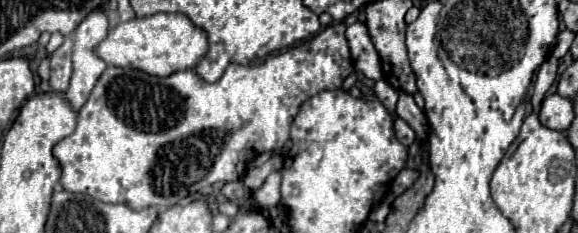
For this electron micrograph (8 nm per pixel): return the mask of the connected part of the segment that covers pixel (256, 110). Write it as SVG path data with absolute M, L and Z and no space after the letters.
M336 23L300 43L300 47L268 57L262 65L234 63L216 83L204 83L192 69L162 79L136 69L108 67L80 109L76 131L54 147L54 157L62 167L62 187L104 203L122 203L138 211L150 205L168 209L188 199L190 191L198 193L214 183L240 179L250 155L256 155L256 151L282 149L290 137L290 123L308 97L324 89L342 87L342 75L346 79L352 73L354 63L344 31L346 25Z

